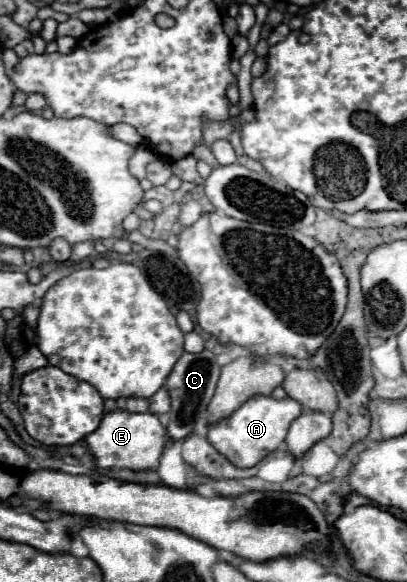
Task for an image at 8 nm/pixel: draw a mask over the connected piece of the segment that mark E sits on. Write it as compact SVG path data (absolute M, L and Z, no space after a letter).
M107 412L101 420L101 426L85 438L89 454L95 464L103 470L157 470L163 448L165 448L165 428L157 416L131 414L131 412Z

